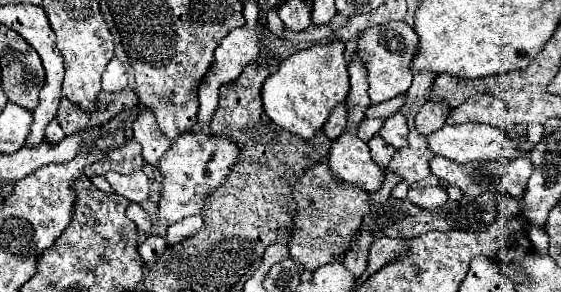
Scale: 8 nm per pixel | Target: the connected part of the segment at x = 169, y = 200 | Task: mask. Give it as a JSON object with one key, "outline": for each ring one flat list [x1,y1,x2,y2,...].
{"outline":[[186,131,158,161,160,171,160,219,166,225,178,223,188,215,200,215,204,201,226,181,240,155,230,135,216,137,206,131]]}

